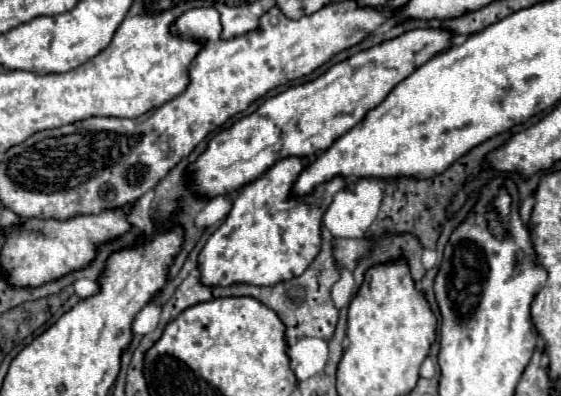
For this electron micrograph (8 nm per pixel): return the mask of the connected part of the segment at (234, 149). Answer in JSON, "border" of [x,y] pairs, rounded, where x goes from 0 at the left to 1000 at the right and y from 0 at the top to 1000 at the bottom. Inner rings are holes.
{"border":[[[761,68],[722,78],[711,93],[597,159],[583,184],[558,205],[515,220],[476,250],[455,285],[426,301],[373,356],[365,386],[340,417],[348,442],[344,477],[351,492],[365,497],[412,487],[458,452],[504,396],[558,396],[565,381],[586,376],[601,346],[629,326],[658,275],[672,270],[711,205],[729,194],[779,134],[797,129],[807,93],[811,83],[800,73]]]}

